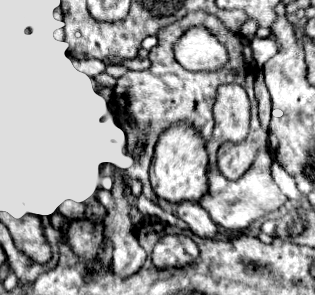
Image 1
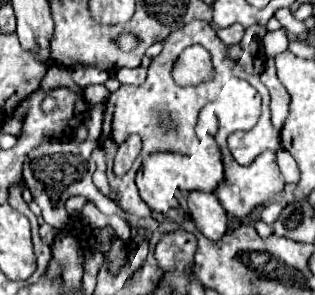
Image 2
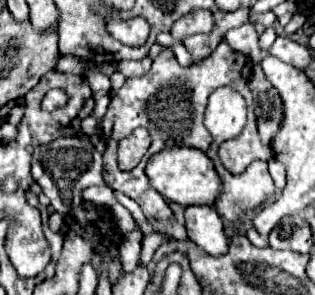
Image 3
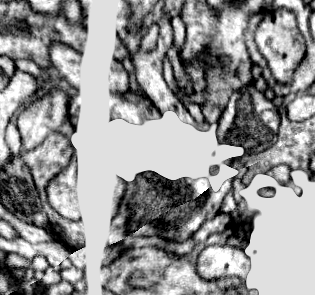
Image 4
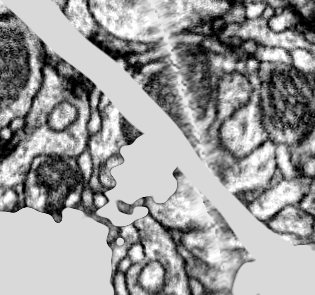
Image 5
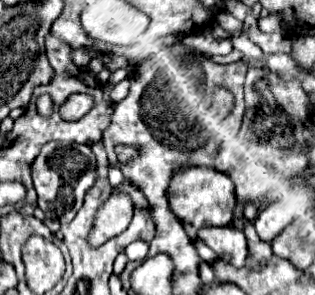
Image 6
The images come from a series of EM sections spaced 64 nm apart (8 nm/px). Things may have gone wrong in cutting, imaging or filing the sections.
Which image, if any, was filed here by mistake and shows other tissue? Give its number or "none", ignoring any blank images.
none

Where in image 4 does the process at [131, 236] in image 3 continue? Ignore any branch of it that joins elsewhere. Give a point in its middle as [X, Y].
[178, 32]

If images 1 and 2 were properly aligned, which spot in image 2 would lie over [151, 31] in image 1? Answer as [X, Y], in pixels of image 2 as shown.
[154, 40]

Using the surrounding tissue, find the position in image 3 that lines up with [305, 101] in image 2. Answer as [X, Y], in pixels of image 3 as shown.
[293, 102]

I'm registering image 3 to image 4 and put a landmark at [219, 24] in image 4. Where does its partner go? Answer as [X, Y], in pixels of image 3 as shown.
[88, 269]

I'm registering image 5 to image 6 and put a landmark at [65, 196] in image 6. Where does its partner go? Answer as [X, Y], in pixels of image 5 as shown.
[53, 209]

